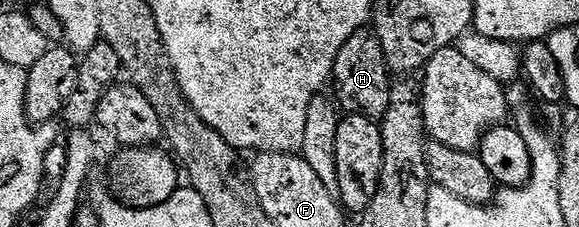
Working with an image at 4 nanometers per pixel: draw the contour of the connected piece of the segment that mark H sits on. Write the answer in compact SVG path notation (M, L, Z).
M362 31L351 35L351 39L343 43L333 64L331 89L337 92L336 104L341 109L345 108L346 114L380 122L385 116L393 90L389 77L391 78L391 70L385 61L383 47L379 43L377 34L372 31Z

